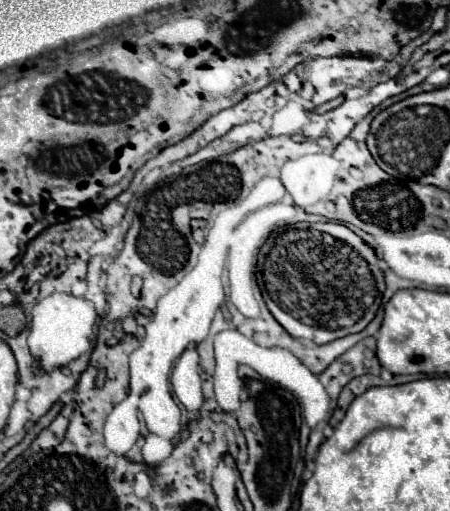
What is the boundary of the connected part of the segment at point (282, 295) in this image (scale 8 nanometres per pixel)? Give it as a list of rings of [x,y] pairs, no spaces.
[[[325,221],[325,223],[295,223],[275,229],[265,245],[259,251],[257,259],[257,283],[267,303],[267,309],[277,319],[277,323],[295,339],[307,339],[317,345],[335,341],[349,333],[363,331],[375,317],[383,285],[379,287],[373,265],[377,263],[375,249],[367,245],[357,233],[353,233],[343,223]]]

